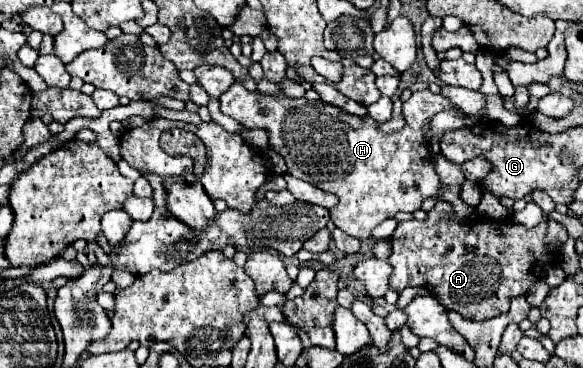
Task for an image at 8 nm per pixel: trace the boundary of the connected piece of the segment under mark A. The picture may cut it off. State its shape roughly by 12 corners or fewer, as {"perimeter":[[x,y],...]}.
{"perimeter":[[545,219],[455,221],[391,237],[393,289],[437,285],[465,319],[507,313],[561,255]]}

